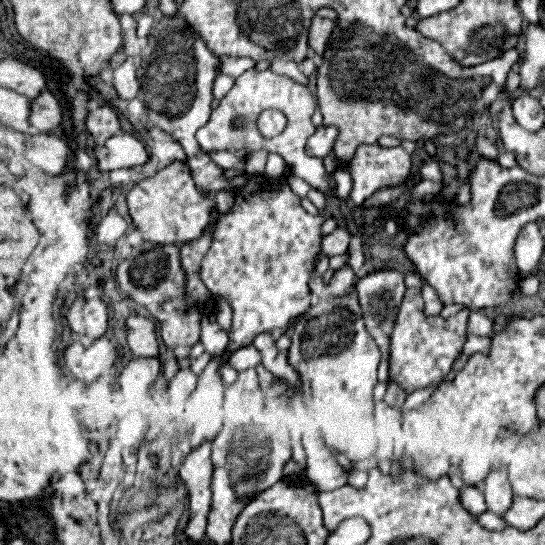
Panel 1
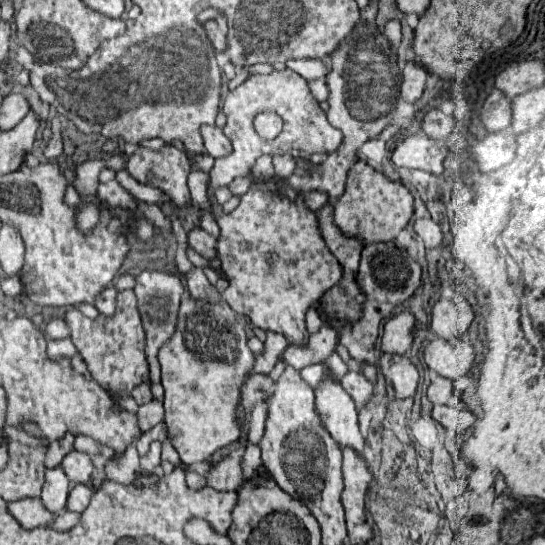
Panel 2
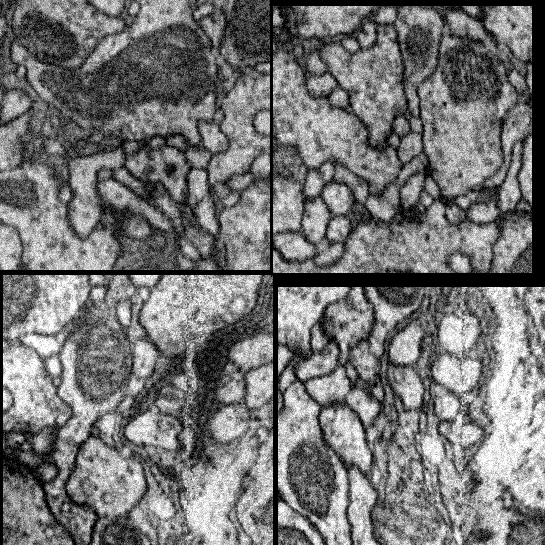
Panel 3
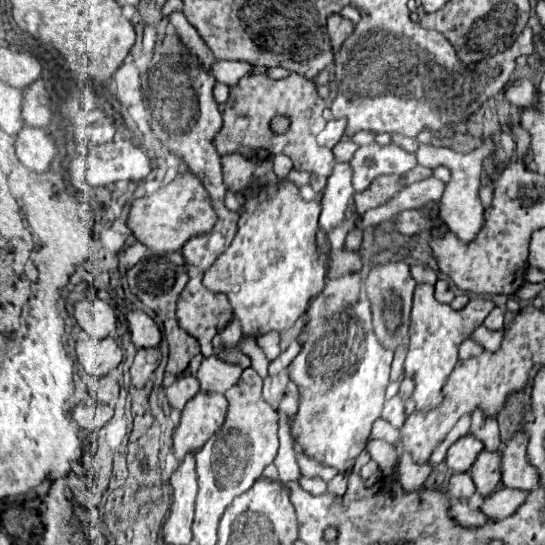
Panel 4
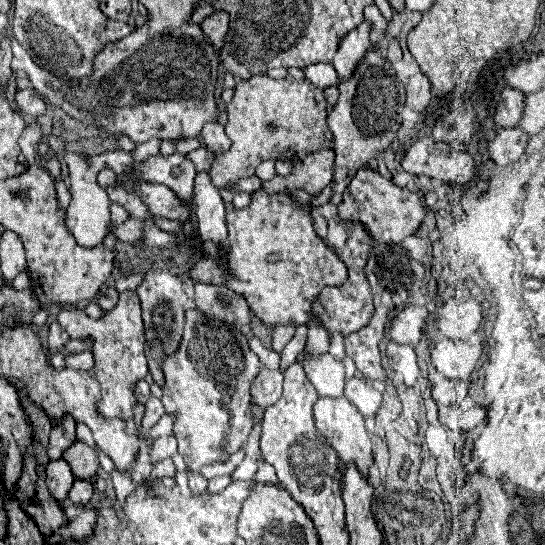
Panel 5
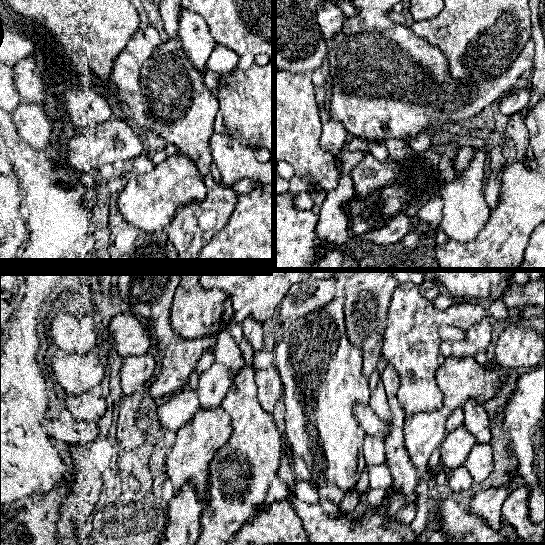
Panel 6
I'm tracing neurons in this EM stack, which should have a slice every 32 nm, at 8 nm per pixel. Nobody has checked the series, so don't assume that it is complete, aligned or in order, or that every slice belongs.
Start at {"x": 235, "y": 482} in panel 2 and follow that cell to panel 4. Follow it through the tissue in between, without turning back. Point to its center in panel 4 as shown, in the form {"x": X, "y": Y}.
{"x": 314, "y": 486}

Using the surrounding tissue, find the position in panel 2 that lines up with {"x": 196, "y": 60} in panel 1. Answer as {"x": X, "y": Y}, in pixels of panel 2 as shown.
{"x": 341, "y": 60}

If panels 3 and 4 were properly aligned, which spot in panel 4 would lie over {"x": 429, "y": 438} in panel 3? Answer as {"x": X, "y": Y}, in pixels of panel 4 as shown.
{"x": 123, "y": 421}

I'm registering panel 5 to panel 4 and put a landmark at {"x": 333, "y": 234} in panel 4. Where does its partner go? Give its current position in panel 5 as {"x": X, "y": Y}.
{"x": 210, "y": 244}

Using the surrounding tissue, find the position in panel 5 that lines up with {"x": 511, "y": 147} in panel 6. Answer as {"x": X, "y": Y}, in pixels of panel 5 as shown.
{"x": 40, "y": 150}

